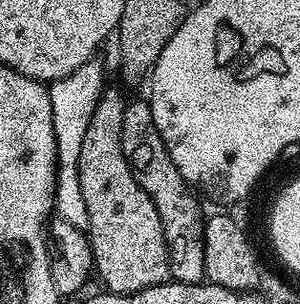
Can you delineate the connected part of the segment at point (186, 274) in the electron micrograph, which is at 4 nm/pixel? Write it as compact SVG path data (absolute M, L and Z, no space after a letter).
M130 101L125 107L123 116L123 156L127 156L127 164L131 164L131 172L135 180L139 180L139 188L151 196L151 204L155 204L155 212L159 212L159 220L163 220L163 236L169 249L169 276L175 282L199 282L205 278L205 219L201 214L201 206L197 203L194 187L175 168L175 160L167 152L167 144L163 144L163 136L159 136L159 128L155 128L155 120L151 116L148 101Z

